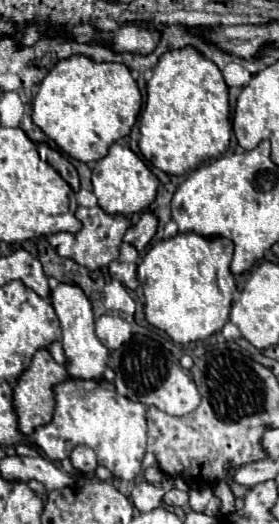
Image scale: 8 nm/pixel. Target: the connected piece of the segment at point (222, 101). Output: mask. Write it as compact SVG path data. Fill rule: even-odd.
M187 46L185 50L173 50L159 58L157 66L153 68L153 78L147 82L147 102L141 112L139 120L139 150L147 162L155 168L163 170L165 174L183 176L195 170L199 164L207 162L209 158L219 158L231 138L231 118L229 118L229 96L227 84L219 72L219 68L203 58L197 50Z

